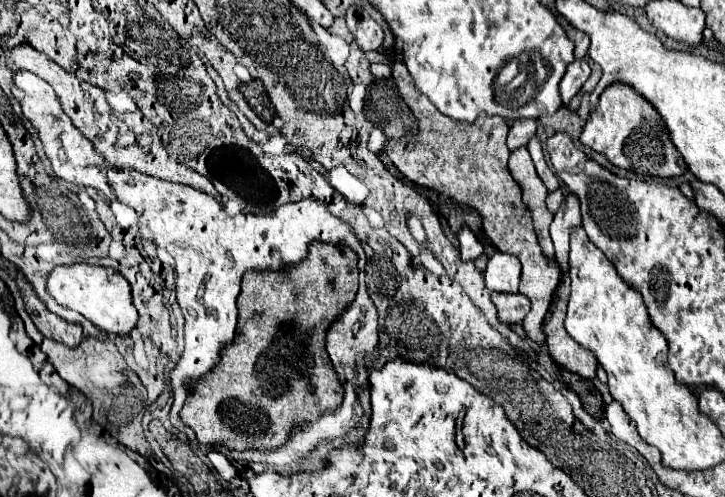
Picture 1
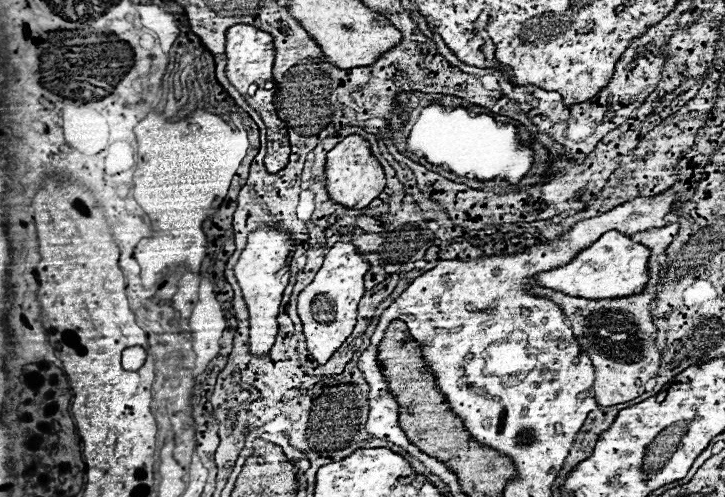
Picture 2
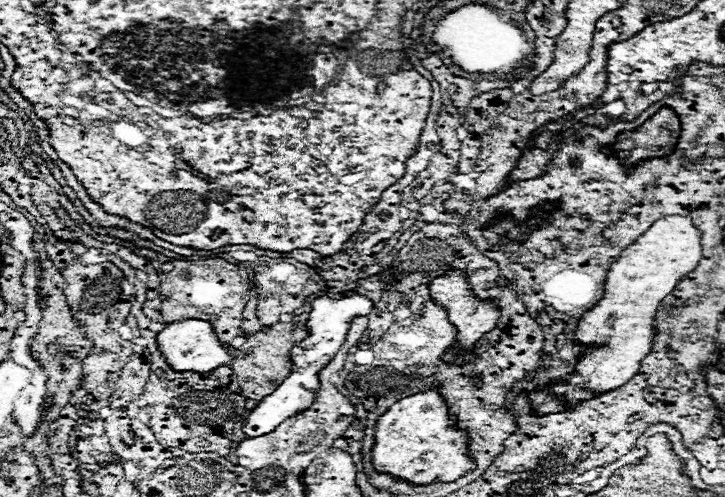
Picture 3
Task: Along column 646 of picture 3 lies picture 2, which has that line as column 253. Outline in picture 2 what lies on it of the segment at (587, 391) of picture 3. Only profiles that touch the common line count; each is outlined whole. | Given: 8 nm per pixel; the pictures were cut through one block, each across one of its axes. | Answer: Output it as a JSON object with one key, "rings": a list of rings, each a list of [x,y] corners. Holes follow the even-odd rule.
{"rings":[[[258,226],[248,234],[248,244],[240,254],[238,264],[234,266],[238,284],[244,292],[244,300],[250,310],[250,352],[256,356],[266,356],[274,344],[274,338],[278,334],[278,308],[284,294],[284,288],[290,280],[290,256],[296,250],[296,242],[292,240],[292,234],[276,228],[276,226]]]}

